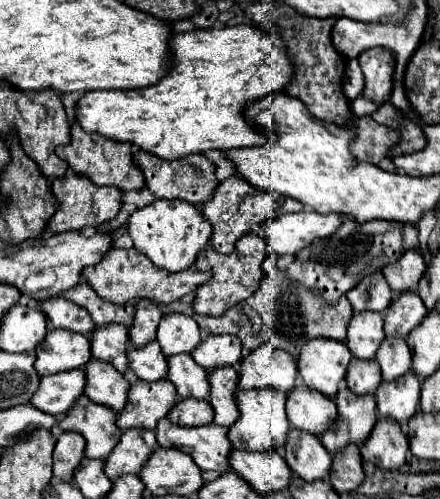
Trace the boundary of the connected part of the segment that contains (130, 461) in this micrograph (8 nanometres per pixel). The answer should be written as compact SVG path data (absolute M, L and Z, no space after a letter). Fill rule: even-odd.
M123 431L113 453L109 453L109 461L105 459L105 475L109 475L109 479L127 473L137 475L157 447L155 431Z

